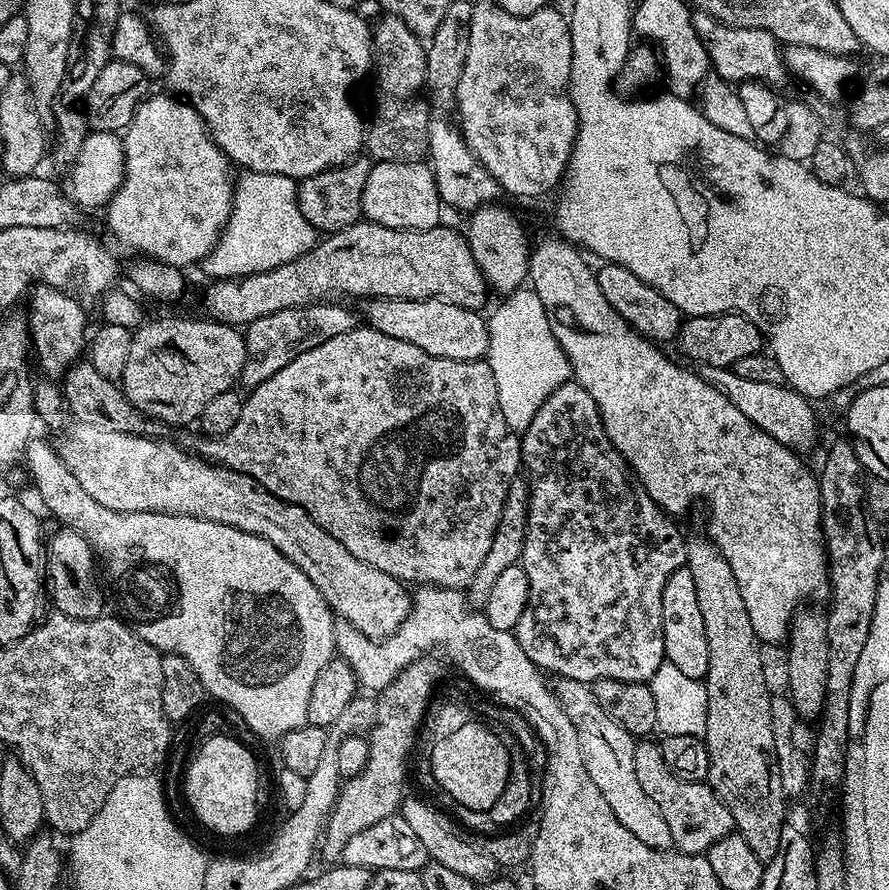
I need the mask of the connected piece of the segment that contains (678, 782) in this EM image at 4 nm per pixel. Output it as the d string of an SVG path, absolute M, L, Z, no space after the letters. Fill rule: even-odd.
M641 739L632 752L632 761L638 786L642 786L646 798L650 798L654 806L658 806L658 814L662 814L662 818L666 818L666 826L670 826L670 838L675 851L699 856L707 853L714 842L733 833L732 815L730 810L726 810L718 794L714 794L714 790L706 782L686 782L675 776L670 766L662 762L662 750L655 739Z

